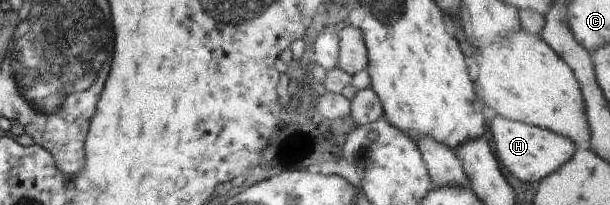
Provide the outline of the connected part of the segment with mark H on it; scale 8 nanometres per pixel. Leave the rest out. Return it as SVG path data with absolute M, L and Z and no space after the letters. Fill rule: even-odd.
M500 115L488 121L488 129L492 130L496 156L500 158L508 172L522 182L539 182L542 178L546 178L548 174L556 172L559 166L568 162L578 149L570 138L548 129L505 119Z

